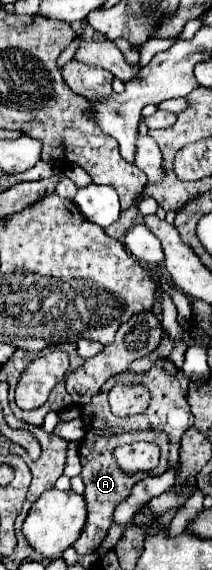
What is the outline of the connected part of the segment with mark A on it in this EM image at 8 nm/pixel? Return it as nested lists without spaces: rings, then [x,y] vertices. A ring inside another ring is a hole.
[[[147,430],[147,431],[131,431],[125,432],[125,434],[115,434],[115,436],[95,436],[93,432],[87,432],[85,434],[85,440],[79,448],[79,454],[81,454],[81,464],[83,464],[83,472],[81,472],[81,478],[85,482],[85,502],[87,502],[87,524],[79,536],[79,540],[73,544],[75,552],[77,554],[91,554],[99,548],[99,544],[103,542],[103,538],[107,536],[107,530],[111,526],[111,514],[115,510],[115,506],[119,502],[123,502],[129,494],[131,494],[131,488],[137,484],[137,478],[142,480],[147,475],[159,476],[166,471],[168,458],[169,458],[169,438],[167,434],[161,430]],[[144,440],[147,442],[157,443],[160,448],[160,462],[156,468],[150,472],[139,472],[131,476],[127,476],[119,464],[115,464],[115,456],[113,456],[113,450],[119,446],[119,444],[127,444],[127,442],[135,442]]]

